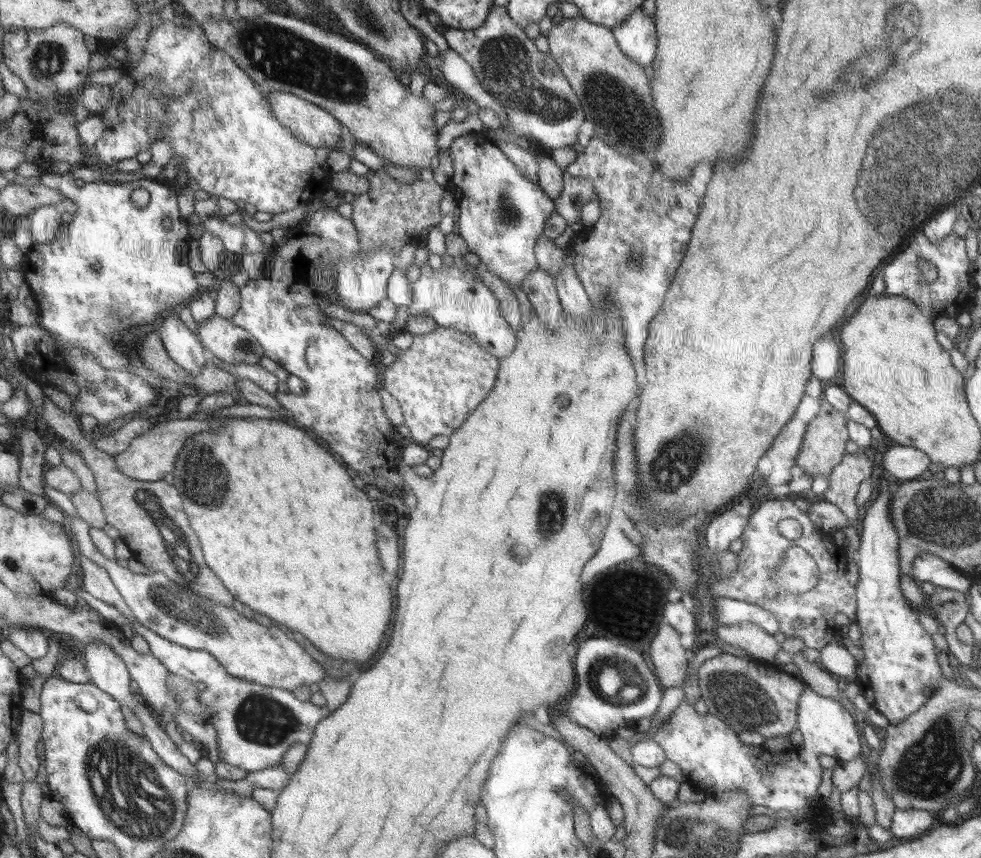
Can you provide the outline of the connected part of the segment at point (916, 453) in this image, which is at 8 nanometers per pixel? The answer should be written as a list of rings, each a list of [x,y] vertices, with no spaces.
[[[901,445],[890,448],[882,458],[887,474],[904,481],[921,478],[931,464],[932,460],[924,452]]]

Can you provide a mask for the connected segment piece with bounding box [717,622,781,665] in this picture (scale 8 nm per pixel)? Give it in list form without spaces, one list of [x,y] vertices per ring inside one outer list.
[[[734,623],[717,628],[720,640],[732,644],[736,648],[745,650],[751,660],[774,665],[774,657],[781,648],[781,644],[754,623]]]

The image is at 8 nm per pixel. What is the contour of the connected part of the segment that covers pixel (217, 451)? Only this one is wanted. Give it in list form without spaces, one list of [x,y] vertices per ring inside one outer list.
[[[229,417],[217,430],[208,430],[195,434],[188,439],[186,446],[180,450],[175,462],[174,482],[172,484],[184,496],[184,512],[192,516],[192,528],[196,528],[196,536],[200,536],[203,545],[203,555],[206,563],[216,568],[216,576],[224,584],[228,584],[232,596],[250,606],[256,613],[265,614],[274,624],[288,627],[288,630],[300,632],[313,645],[314,651],[350,662],[365,662],[374,652],[378,652],[384,632],[392,614],[392,590],[382,578],[378,548],[376,548],[376,520],[374,506],[366,492],[354,486],[350,472],[338,462],[326,448],[322,448],[306,430],[290,426],[286,419],[267,419],[264,417]]]

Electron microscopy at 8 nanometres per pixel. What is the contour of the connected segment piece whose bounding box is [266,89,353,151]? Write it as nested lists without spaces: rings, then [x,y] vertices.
[[[269,89],[266,91],[266,97],[271,101],[272,112],[275,113],[276,119],[280,121],[281,125],[288,127],[288,130],[296,134],[301,141],[307,142],[314,148],[332,148],[337,151],[351,147],[353,141],[349,138],[344,125],[327,109],[320,108],[319,105],[312,104],[311,101],[304,100],[295,93]]]

